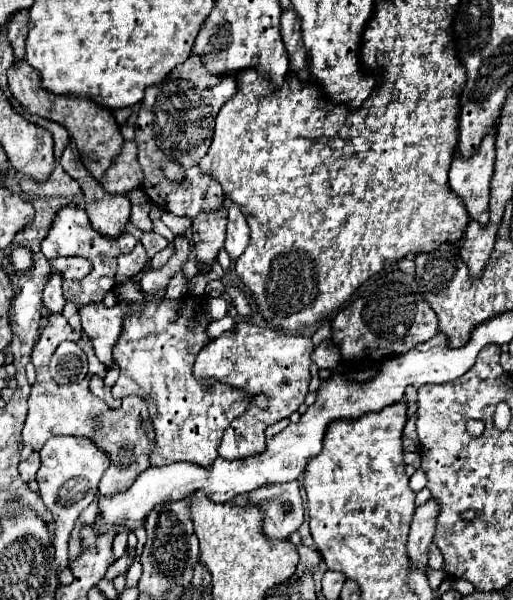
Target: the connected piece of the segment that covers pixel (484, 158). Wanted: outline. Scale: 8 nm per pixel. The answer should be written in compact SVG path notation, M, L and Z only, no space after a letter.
M491 131L477 153L469 159L463 159L455 153L455 159L449 169L449 187L463 199L471 219L485 225L489 221L489 179L493 175L495 161L495 131Z

